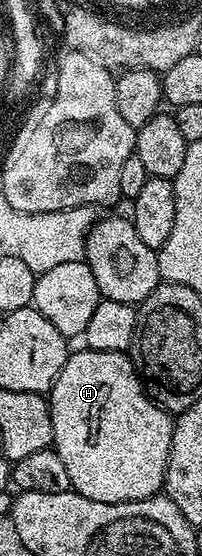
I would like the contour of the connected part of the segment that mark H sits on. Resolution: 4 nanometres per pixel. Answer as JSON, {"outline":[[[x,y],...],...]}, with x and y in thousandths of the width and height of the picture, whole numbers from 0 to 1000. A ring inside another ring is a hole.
{"outline":[[[361,628],[248,703],[257,802],[307,820],[327,851],[376,887],[505,906],[777,894],[812,881],[812,851],[851,797],[856,754],[807,730],[777,730],[673,669],[673,655],[614,633]]]}

